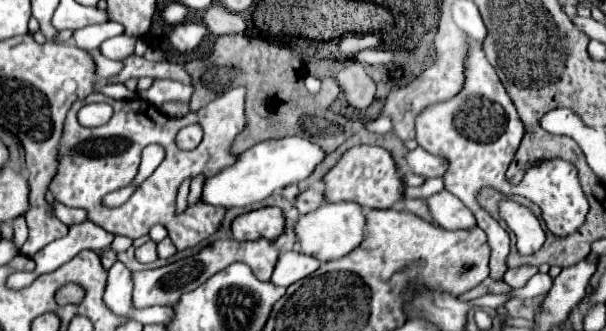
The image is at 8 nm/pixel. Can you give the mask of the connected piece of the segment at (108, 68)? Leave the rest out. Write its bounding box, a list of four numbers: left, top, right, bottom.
[88,48,122,78]

